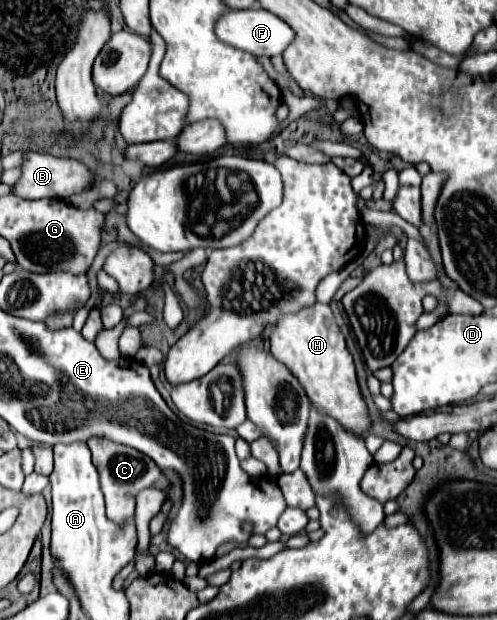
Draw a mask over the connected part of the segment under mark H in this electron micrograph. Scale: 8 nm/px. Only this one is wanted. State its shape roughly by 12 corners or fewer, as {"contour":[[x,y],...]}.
{"contour":[[328,304],[282,314],[270,350],[310,402],[370,428],[352,354]]}

